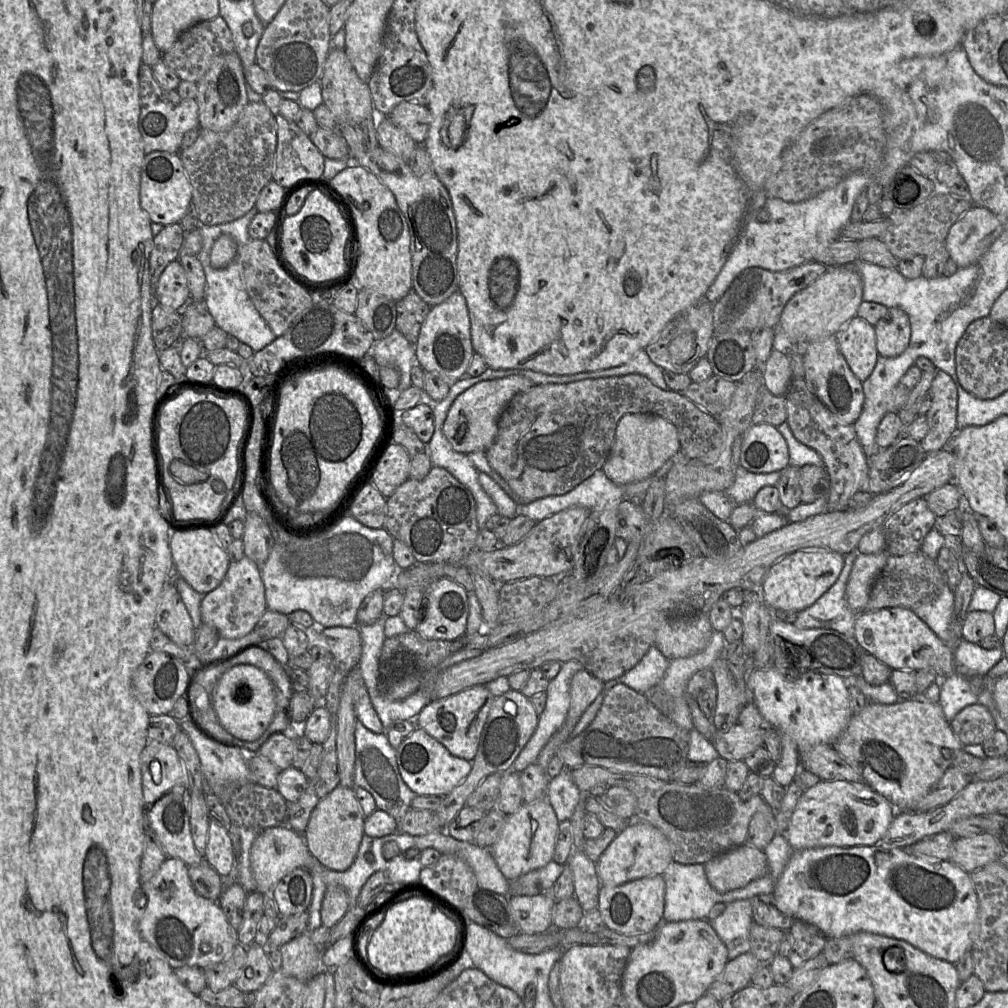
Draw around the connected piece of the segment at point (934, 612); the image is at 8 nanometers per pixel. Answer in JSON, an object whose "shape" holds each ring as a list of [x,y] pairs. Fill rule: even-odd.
{"shape":[[[947,585],[929,601],[911,610],[944,643],[951,643],[950,623],[954,606],[954,591]]]}

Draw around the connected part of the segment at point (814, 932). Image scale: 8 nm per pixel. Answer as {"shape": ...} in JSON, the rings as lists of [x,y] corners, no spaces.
{"shape":[[[798,918],[793,920],[790,934],[791,950],[788,957],[793,968],[800,967],[820,953],[829,939],[817,926]]]}

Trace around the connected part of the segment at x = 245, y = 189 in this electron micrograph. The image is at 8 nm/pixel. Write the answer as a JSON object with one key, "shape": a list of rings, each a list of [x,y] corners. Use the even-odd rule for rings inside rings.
{"shape":[[[248,102],[236,123],[227,131],[216,132],[200,129],[195,143],[181,148],[177,153],[192,188],[192,202],[195,204],[200,225],[213,226],[231,222],[245,215],[254,207],[265,185],[272,181],[277,133],[275,116],[264,102]]]}

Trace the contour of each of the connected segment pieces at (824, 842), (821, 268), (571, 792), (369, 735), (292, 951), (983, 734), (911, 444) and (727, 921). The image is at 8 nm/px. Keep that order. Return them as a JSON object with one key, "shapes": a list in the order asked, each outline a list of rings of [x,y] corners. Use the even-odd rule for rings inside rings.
{"shapes":[[[[821,781],[799,799],[785,836],[793,851],[827,846],[873,846],[886,834],[897,809],[866,783]]],[[[806,262],[780,272],[759,267],[745,269],[713,305],[714,335],[739,331],[751,332],[762,327],[775,328],[788,301],[811,285],[825,273],[826,269],[827,267],[820,262]]],[[[569,768],[549,780],[547,798],[553,807],[558,821],[569,820],[580,798],[580,790],[574,783]]],[[[357,720],[355,726],[355,755],[355,787],[367,790],[374,797],[378,809],[389,813],[397,821],[400,820],[411,809],[411,802],[416,793],[406,785],[400,775],[396,750],[388,741],[387,734],[376,734]]],[[[304,933],[296,939],[284,944],[279,948],[282,956],[281,972],[287,976],[294,977],[300,981],[308,981],[320,971],[326,971],[322,968],[322,953],[311,940],[309,933]]],[[[979,704],[963,708],[950,722],[950,726],[962,745],[982,744],[997,730],[989,709]]],[[[902,436],[889,447],[879,449],[869,457],[866,490],[861,491],[875,495],[893,489],[924,460],[926,455],[920,441]]],[[[752,898],[727,903],[725,910],[709,920],[728,950],[728,961],[750,951],[750,927],[753,923]]]]}

